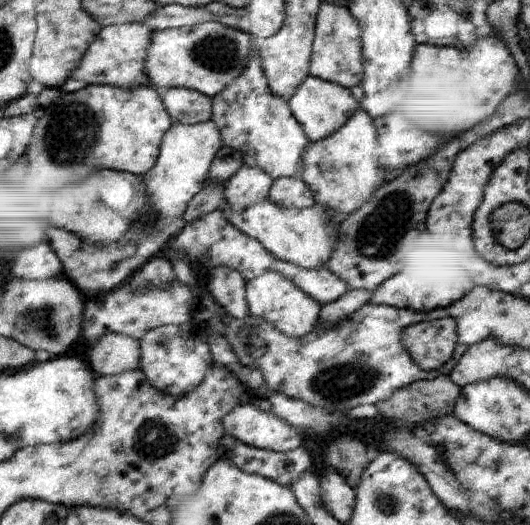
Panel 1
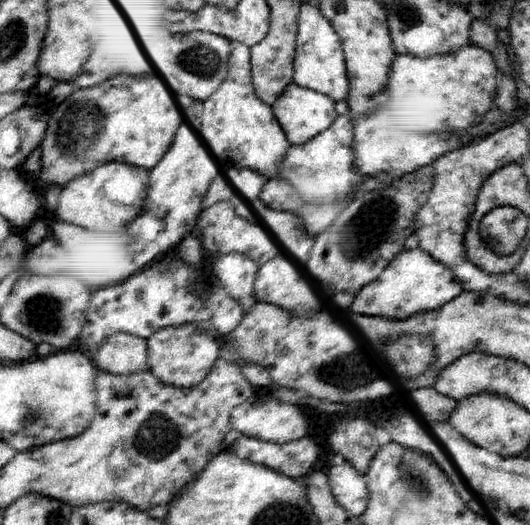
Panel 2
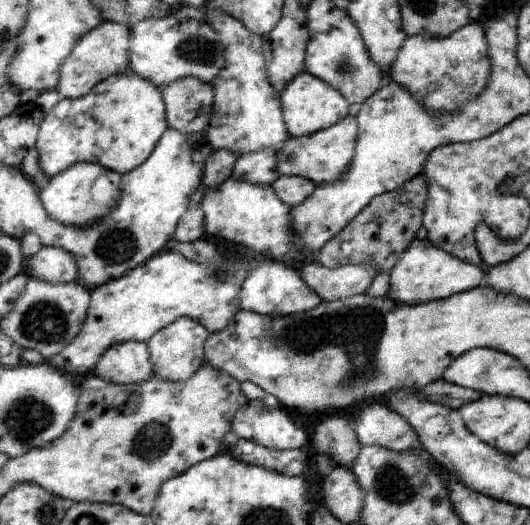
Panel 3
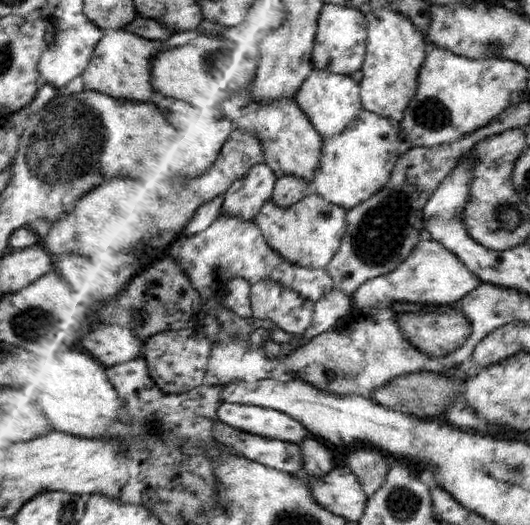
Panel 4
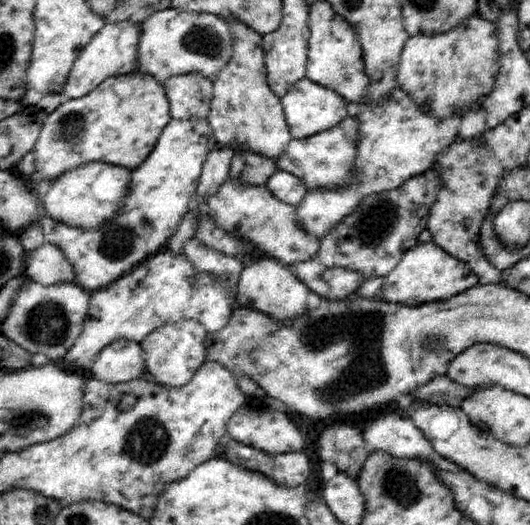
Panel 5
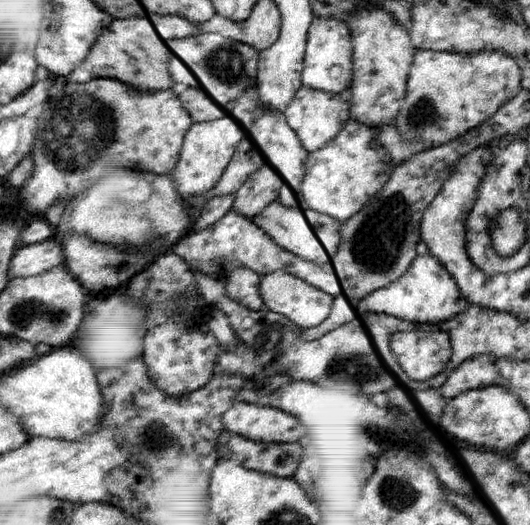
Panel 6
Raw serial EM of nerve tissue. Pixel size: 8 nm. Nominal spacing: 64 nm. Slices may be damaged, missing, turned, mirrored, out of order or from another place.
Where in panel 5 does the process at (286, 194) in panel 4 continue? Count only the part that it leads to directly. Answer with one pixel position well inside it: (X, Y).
(291, 190)

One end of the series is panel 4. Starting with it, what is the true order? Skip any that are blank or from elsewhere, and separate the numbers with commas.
4, 6, 1, 2, 5, 3

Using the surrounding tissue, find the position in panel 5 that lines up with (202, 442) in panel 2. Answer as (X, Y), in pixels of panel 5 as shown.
(194, 447)

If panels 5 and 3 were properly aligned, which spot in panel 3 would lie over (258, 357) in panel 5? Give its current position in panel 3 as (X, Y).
(260, 358)

